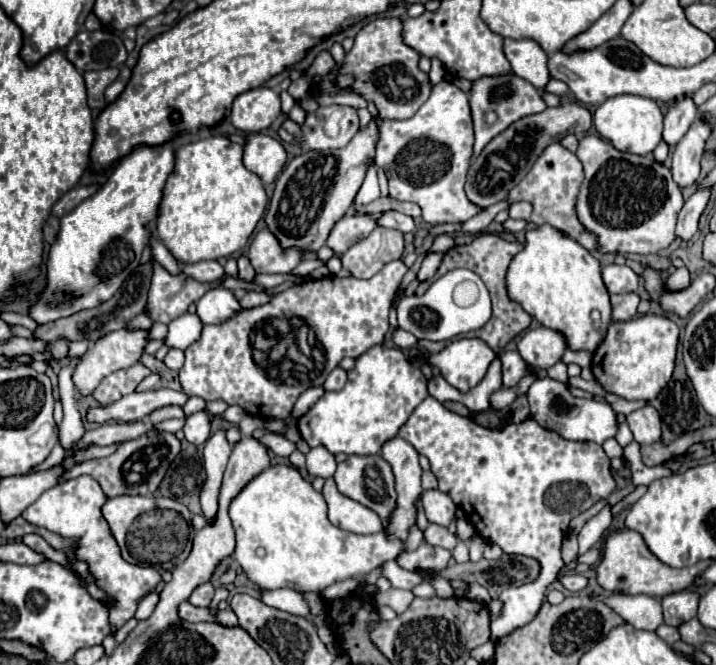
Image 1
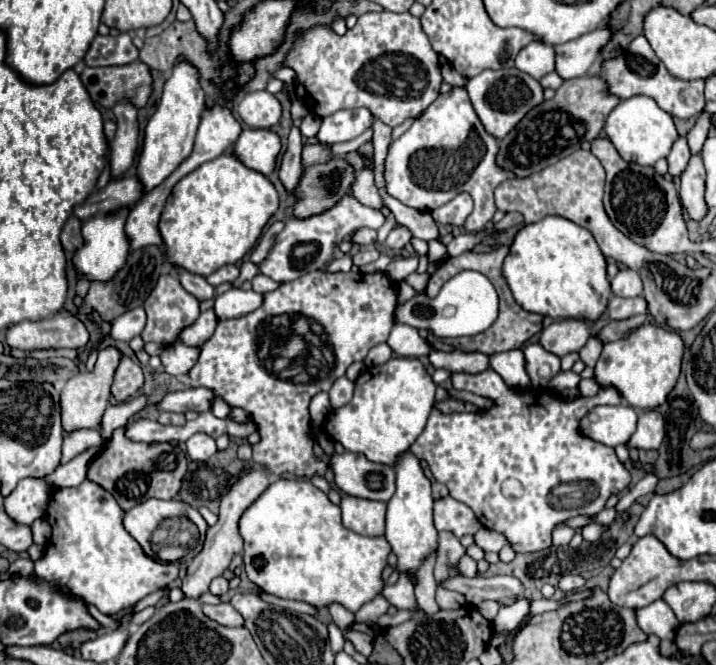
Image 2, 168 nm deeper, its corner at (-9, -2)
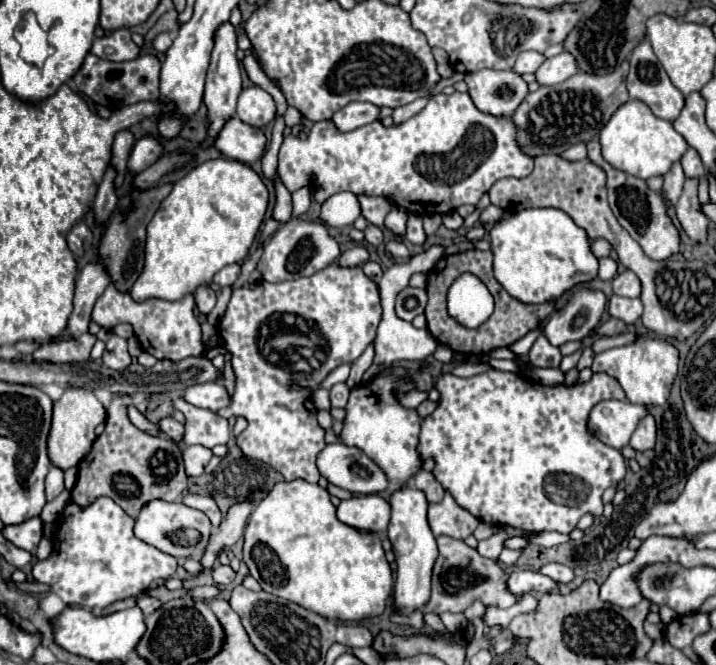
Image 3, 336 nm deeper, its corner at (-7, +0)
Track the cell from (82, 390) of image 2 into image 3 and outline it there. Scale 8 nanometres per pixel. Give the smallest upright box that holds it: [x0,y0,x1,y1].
[48,387,106,471]

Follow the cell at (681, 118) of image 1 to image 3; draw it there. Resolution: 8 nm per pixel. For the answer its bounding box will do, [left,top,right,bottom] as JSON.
[662,163,686,205]

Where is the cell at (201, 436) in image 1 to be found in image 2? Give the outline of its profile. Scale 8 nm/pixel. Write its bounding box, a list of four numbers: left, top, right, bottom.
[186,433,216,461]

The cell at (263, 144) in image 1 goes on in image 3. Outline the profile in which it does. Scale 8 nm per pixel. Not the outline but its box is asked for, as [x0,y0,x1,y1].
[214,117,266,163]

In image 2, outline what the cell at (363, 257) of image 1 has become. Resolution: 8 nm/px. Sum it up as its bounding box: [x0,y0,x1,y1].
[354,249,380,267]

